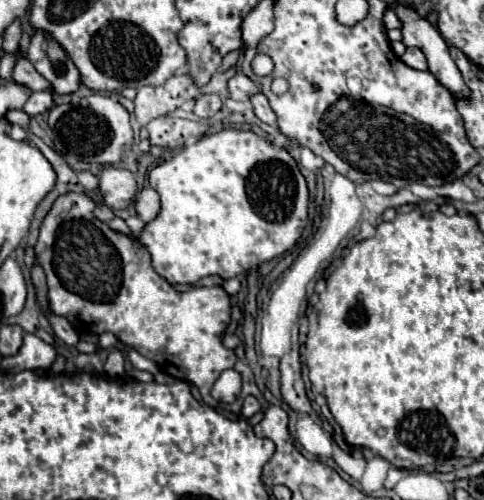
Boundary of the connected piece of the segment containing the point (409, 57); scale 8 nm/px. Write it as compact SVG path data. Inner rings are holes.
M408 47L406 53L402 55L402 61L408 67L412 67L412 69L420 69L420 71L426 71L428 69L428 63L424 59L424 53L418 47Z

